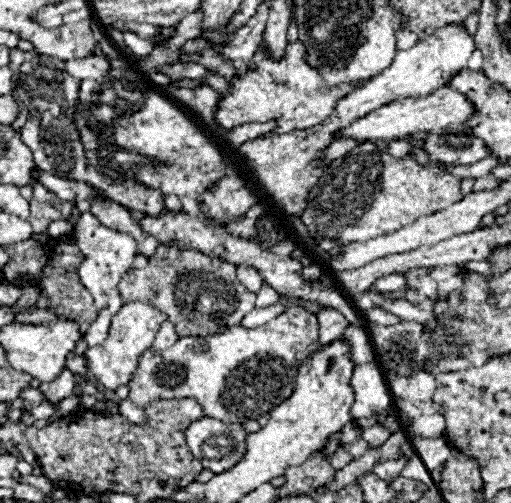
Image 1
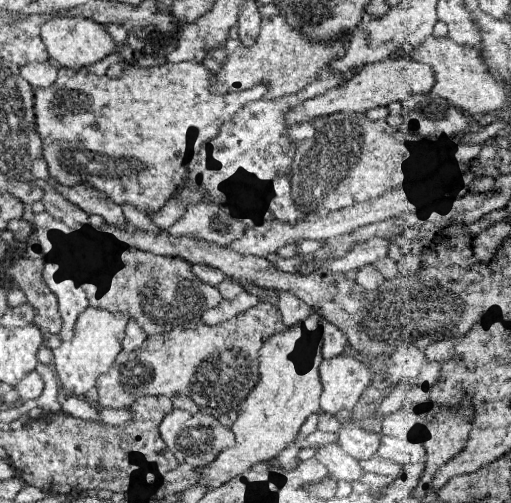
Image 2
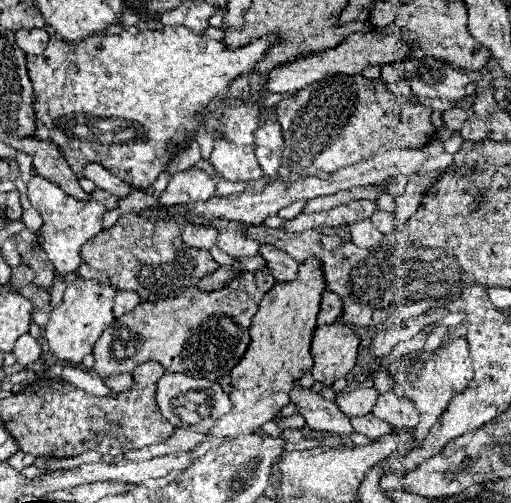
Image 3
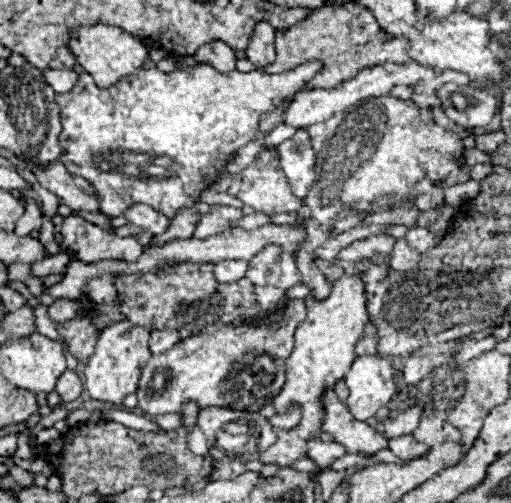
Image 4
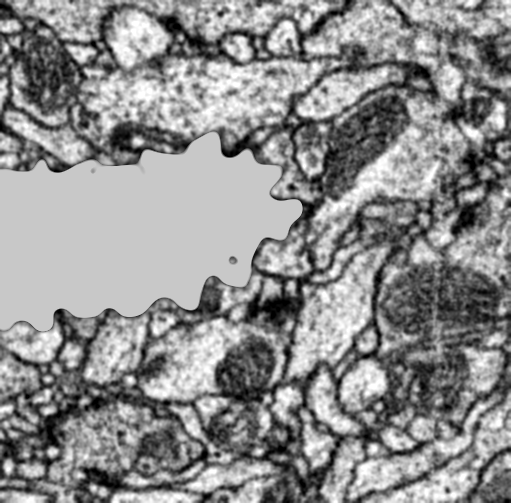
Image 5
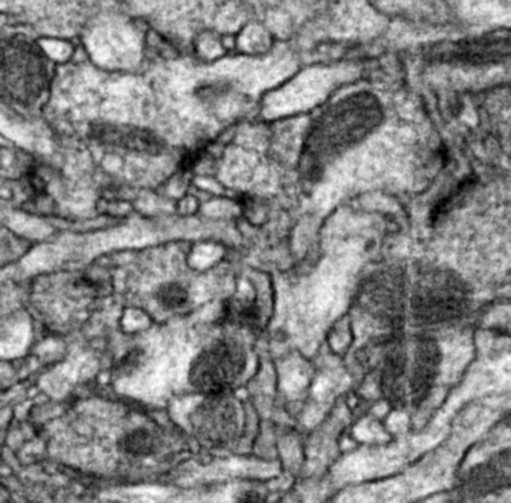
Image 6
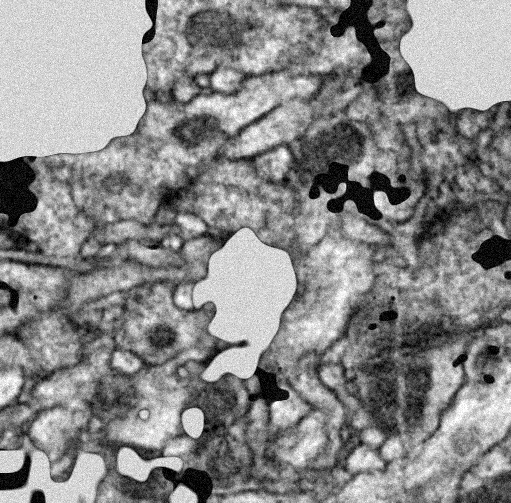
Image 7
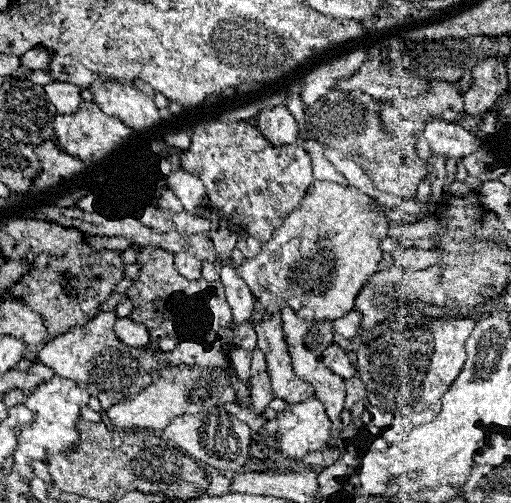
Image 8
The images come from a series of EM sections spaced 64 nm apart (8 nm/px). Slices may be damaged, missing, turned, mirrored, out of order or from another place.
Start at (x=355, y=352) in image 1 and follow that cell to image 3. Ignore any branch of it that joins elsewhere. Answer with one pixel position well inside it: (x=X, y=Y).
(x=331, y=308)

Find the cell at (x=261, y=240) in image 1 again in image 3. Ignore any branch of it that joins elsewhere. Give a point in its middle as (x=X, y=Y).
(x=191, y=186)

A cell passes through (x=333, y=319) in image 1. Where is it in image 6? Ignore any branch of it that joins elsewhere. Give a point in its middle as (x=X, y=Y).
(x=372, y=136)

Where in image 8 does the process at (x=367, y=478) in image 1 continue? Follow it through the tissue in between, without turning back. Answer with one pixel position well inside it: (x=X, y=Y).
(x=286, y=385)

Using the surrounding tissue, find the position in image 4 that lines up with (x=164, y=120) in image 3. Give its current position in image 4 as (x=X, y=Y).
(x=194, y=153)

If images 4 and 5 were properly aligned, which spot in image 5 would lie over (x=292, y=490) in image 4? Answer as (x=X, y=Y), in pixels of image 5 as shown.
(x=282, y=478)

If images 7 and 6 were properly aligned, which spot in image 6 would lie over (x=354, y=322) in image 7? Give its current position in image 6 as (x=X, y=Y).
(x=367, y=291)

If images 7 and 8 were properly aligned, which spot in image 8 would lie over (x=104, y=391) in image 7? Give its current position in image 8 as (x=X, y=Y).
(x=105, y=363)

